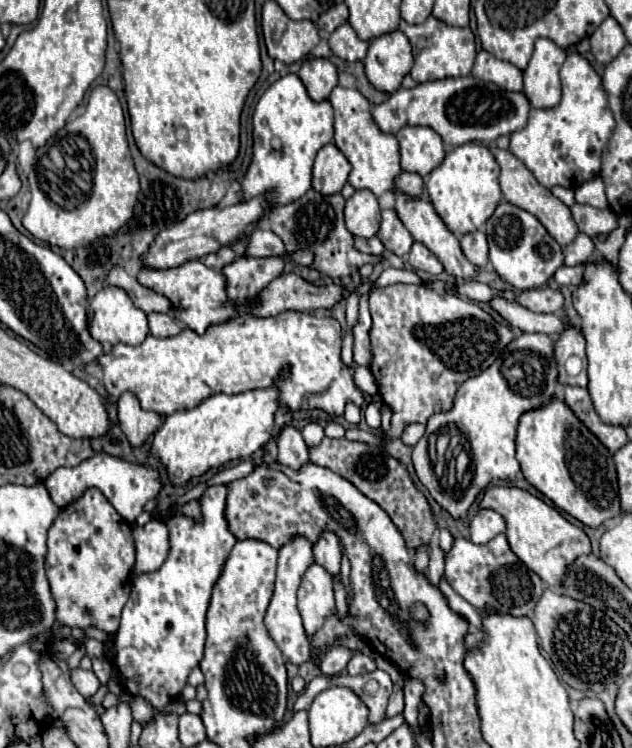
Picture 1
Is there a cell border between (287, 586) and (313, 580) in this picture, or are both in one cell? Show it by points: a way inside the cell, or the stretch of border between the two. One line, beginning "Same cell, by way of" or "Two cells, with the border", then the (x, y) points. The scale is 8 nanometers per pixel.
Two cells, with the border (310, 639), (307, 636), (307, 633), (305, 632), (302, 616), (298, 609), (298, 589), (301, 585), (306, 569), (314, 561)

